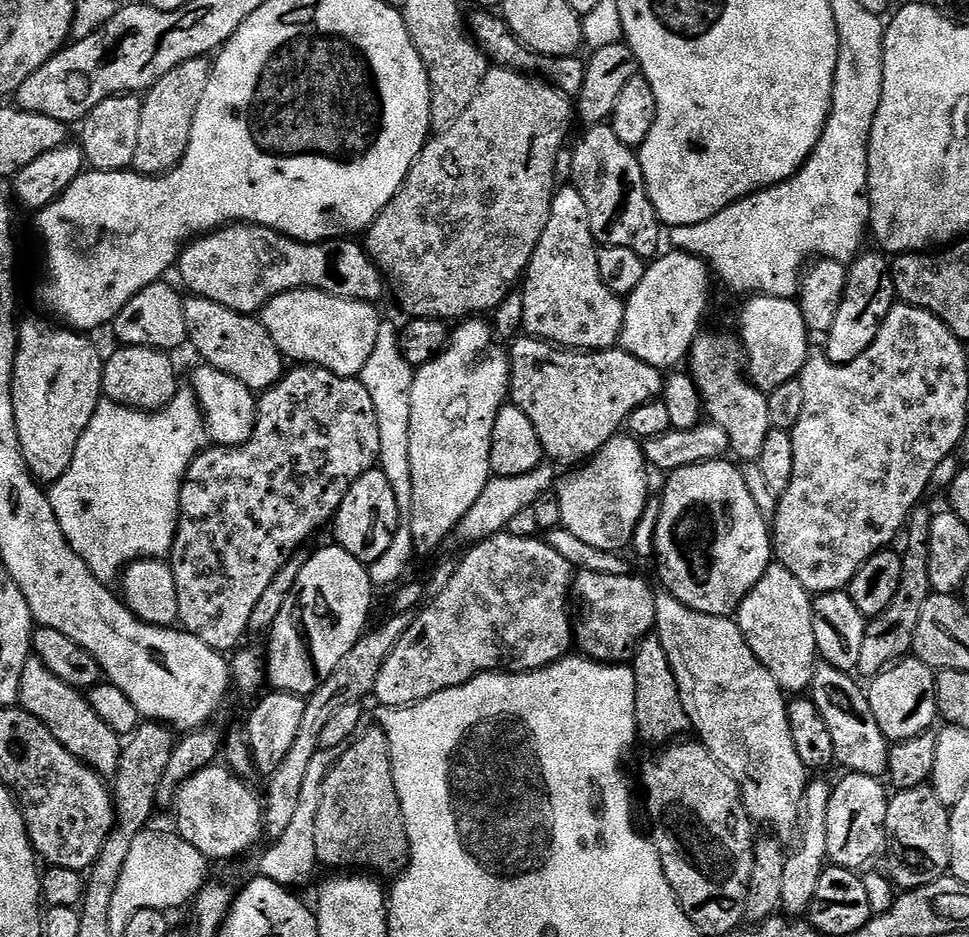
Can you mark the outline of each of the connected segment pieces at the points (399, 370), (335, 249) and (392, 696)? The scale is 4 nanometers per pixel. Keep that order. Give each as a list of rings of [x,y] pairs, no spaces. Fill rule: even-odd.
[[[381,323],[378,330],[378,342],[370,362],[359,374],[359,379],[370,390],[370,399],[374,402],[374,414],[378,414],[378,434],[380,435],[380,459],[378,467],[390,481],[390,490],[398,498],[401,509],[412,505],[412,475],[410,474],[410,390],[414,369],[400,349],[397,325]]]
[[[233,222],[197,235],[183,245],[179,268],[191,295],[245,314],[259,313],[275,296],[296,288],[317,288],[338,298],[364,300],[367,304],[380,302],[384,288],[386,292],[383,272],[355,239],[301,242],[258,224]]]
[[[505,530],[496,536],[481,540],[479,544],[471,545],[465,552],[468,553],[464,557],[459,557],[454,570],[454,578],[450,578],[450,586],[446,586],[446,590],[442,590],[442,594],[431,597],[413,615],[410,628],[406,630],[406,634],[402,634],[402,638],[398,638],[398,646],[394,646],[394,650],[390,650],[390,658],[386,658],[382,670],[378,673],[378,682],[374,682],[374,700],[380,703],[381,709],[409,708],[412,704],[422,702],[442,690],[462,686],[473,680],[474,677],[484,675],[485,672],[499,672],[501,670],[511,673],[537,672],[540,668],[549,668],[551,664],[560,663],[565,656],[573,651],[574,620],[571,615],[568,617],[568,600],[570,604],[570,593],[574,588],[574,569],[570,562],[566,562],[566,558],[562,558],[562,554],[558,554],[558,550],[551,548],[543,539],[514,538]]]

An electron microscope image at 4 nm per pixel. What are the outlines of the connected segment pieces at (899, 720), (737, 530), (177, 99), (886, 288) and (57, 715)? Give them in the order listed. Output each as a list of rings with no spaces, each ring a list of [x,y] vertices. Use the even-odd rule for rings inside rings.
[[[905,658],[899,664],[893,664],[883,674],[875,677],[869,683],[872,685],[867,685],[870,709],[874,712],[882,734],[889,742],[909,740],[933,727],[932,723],[938,720],[936,677],[937,673],[926,667],[920,660]]]
[[[727,459],[711,460],[705,464],[695,464],[694,466],[686,466],[678,471],[671,473],[667,477],[668,480],[664,484],[664,497],[658,500],[660,506],[660,517],[656,523],[656,543],[654,545],[655,559],[660,559],[660,576],[664,579],[663,587],[671,592],[674,598],[678,598],[690,610],[701,612],[702,614],[710,614],[711,616],[727,616],[731,617],[740,608],[740,604],[746,598],[746,594],[750,594],[750,590],[754,590],[754,586],[758,586],[758,578],[762,578],[762,574],[766,574],[769,564],[774,560],[774,549],[772,546],[772,533],[770,531],[769,521],[764,519],[764,515],[758,510],[754,498],[750,498],[750,490],[746,490],[746,482],[742,482],[742,474],[739,467],[735,463],[728,464]]]
[[[199,56],[190,62],[182,62],[182,66],[174,66],[174,70],[162,74],[162,78],[158,78],[158,82],[154,82],[154,86],[143,93],[142,118],[138,121],[138,146],[134,149],[131,171],[138,172],[142,176],[160,178],[180,163],[188,145],[194,114],[198,110],[198,102],[202,94],[206,94],[206,82],[211,73],[212,64],[205,57]]]
[[[861,251],[855,260],[847,265],[848,277],[842,306],[838,306],[838,314],[834,318],[834,326],[823,337],[823,355],[835,364],[849,364],[854,358],[862,358],[870,346],[874,346],[874,338],[878,338],[878,330],[882,330],[882,322],[886,322],[886,314],[890,314],[892,305],[897,303],[896,287],[892,281],[892,265],[883,251]]]
[[[31,655],[22,666],[19,707],[34,718],[38,718],[83,764],[93,768],[97,776],[111,778],[116,774],[122,740],[91,708],[87,695],[79,688],[71,688],[62,678],[54,678],[37,656]]]

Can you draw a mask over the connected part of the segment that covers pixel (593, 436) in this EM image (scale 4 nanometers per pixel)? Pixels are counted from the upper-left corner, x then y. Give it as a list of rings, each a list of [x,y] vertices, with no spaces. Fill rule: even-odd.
[[[525,335],[523,339],[517,339],[511,345],[513,348],[510,348],[510,359],[512,361],[512,377],[508,383],[510,400],[511,403],[518,406],[518,410],[522,410],[522,414],[526,414],[526,418],[530,418],[530,422],[534,422],[534,431],[538,433],[538,442],[542,442],[544,455],[553,465],[561,466],[560,464],[572,464],[568,466],[576,466],[595,456],[599,448],[606,446],[606,442],[610,442],[610,438],[617,435],[627,425],[629,414],[636,410],[638,406],[657,399],[664,391],[666,376],[661,369],[650,366],[638,358],[634,358],[631,354],[621,350],[619,347],[609,348],[607,350],[565,350],[555,344],[548,343],[546,340],[538,340],[535,336]]]

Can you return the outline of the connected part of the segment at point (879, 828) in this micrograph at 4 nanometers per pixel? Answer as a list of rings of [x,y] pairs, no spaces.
[[[848,772],[840,781],[835,781],[830,798],[830,810],[826,810],[826,850],[829,861],[838,868],[863,869],[876,855],[886,848],[886,810],[890,799],[889,793],[884,793],[885,785],[875,776],[864,776],[861,773]]]

